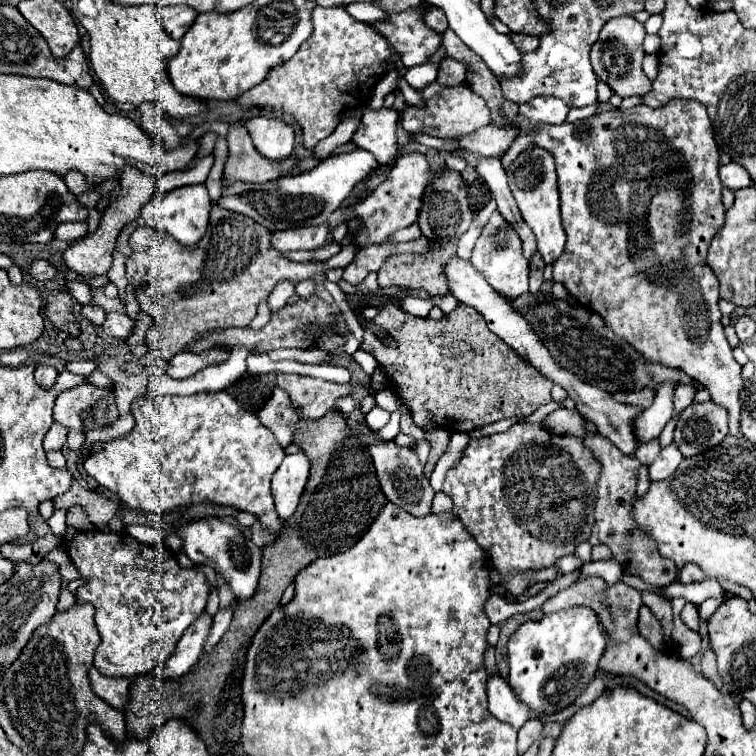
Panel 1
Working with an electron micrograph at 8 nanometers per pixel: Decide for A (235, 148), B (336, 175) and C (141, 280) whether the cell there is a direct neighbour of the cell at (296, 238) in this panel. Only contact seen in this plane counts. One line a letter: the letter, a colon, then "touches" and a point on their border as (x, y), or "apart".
A: apart
B: touches (298, 227)
C: touches (271, 245)

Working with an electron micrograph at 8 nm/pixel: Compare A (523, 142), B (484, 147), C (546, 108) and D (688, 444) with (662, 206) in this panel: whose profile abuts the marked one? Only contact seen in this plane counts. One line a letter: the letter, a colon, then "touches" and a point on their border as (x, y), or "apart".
A: touches (530, 135)
B: touches (515, 127)
C: touches (539, 121)
D: touches (723, 410)

